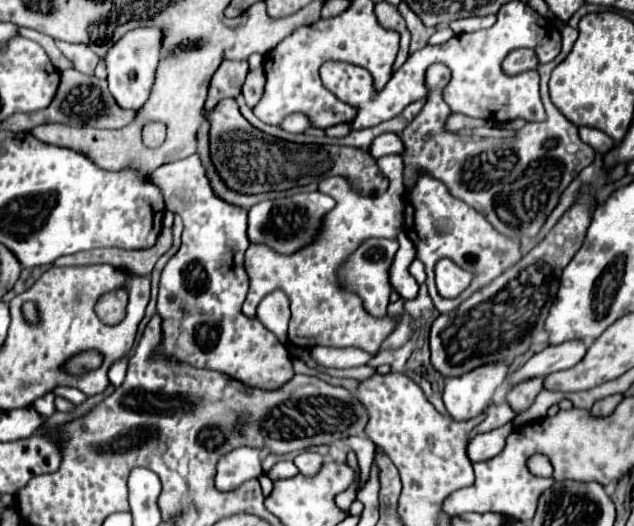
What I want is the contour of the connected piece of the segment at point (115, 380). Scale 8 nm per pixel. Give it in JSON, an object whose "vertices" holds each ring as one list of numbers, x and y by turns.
{"vertices":[[129,355,123,357,121,361,117,359,117,361,111,365,111,369,109,369,109,383,111,383,113,387,119,387,119,385,123,383,125,373,127,373,127,363,129,363]]}

